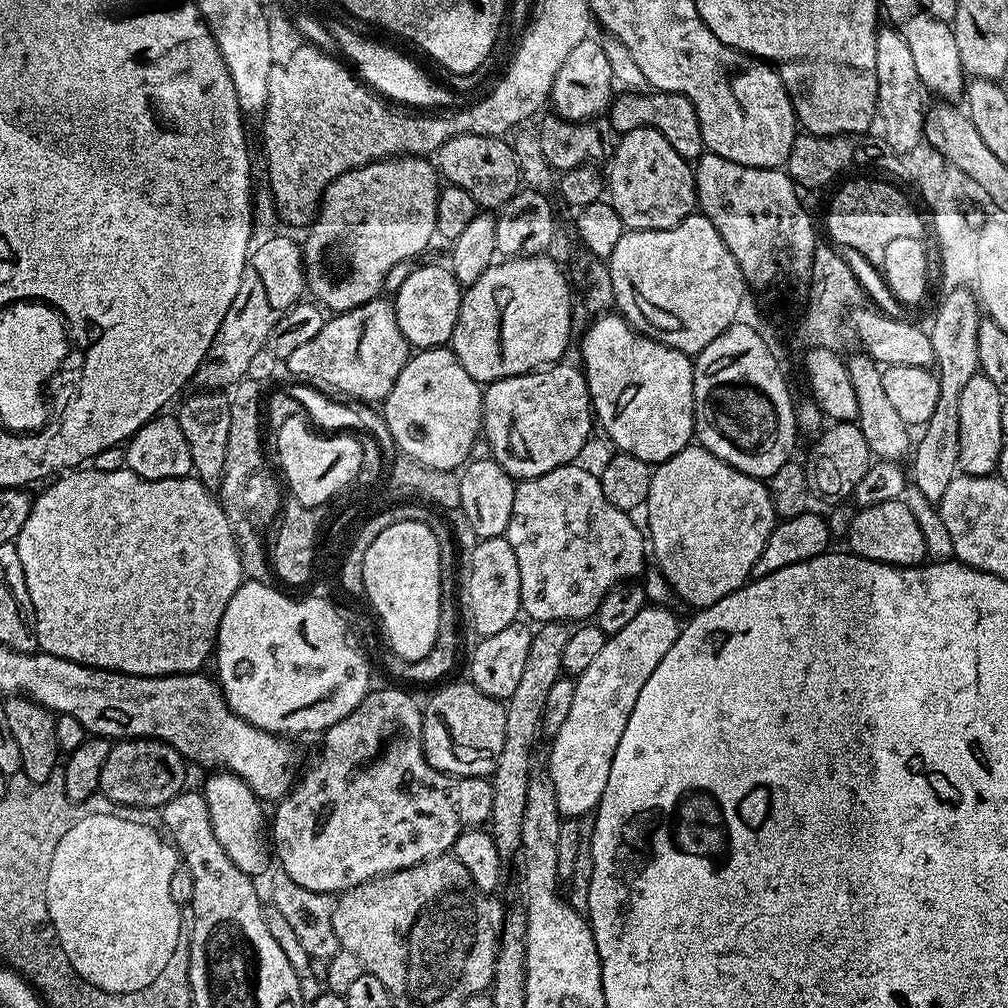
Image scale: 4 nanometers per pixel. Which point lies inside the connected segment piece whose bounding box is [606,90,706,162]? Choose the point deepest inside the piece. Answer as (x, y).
(671, 113)

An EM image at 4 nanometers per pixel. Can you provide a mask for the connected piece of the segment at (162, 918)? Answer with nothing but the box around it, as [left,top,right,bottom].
[46,814,182,991]

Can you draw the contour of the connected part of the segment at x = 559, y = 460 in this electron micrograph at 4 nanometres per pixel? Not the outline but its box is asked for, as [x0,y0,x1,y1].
[482,362,594,481]

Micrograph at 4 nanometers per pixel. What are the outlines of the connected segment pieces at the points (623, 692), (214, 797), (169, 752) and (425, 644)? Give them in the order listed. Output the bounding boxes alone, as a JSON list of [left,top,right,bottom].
[[546,606,681,818],[202,772,272,878],[100,738,185,810],[362,518,442,660]]

